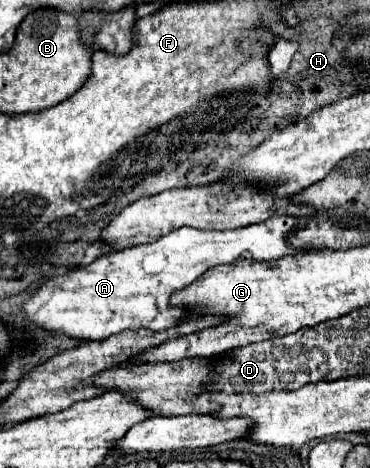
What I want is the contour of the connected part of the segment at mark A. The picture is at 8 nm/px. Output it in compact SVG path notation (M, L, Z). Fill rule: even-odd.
M271 216L265 222L259 224L249 224L243 228L235 230L197 230L197 228L177 228L165 236L161 236L157 242L151 244L141 244L133 248L125 248L119 252L111 252L107 256L97 258L89 266L79 266L63 276L49 278L41 290L37 290L35 296L31 296L25 304L25 316L35 324L51 332L61 332L71 338L79 340L105 340L113 334L119 334L123 330L139 330L139 328L149 328L149 330L167 330L173 328L175 324L181 324L189 320L189 312L181 306L171 306L169 298L189 286L197 276L207 272L213 266L219 264L233 264L239 258L253 256L255 260L275 260L287 254L295 254L295 246L287 242L287 236L295 228L305 228L309 220L307 218L295 218L295 216Z

